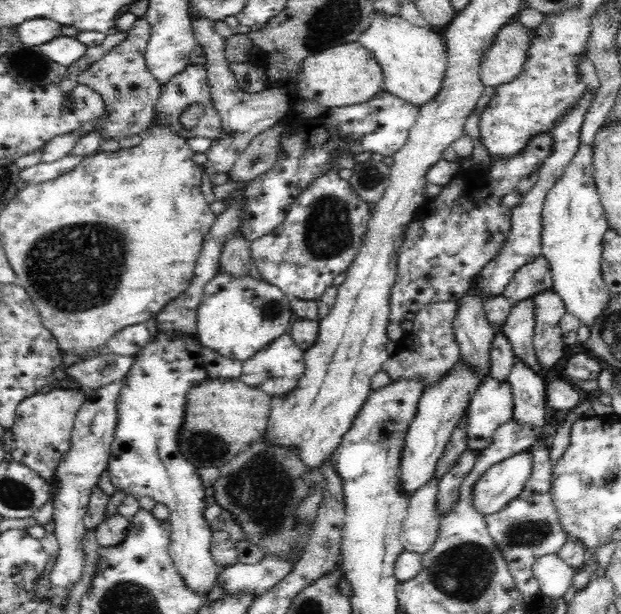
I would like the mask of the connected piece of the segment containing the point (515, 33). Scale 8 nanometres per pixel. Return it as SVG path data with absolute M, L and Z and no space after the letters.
M519 21L503 25L481 63L479 76L483 85L498 87L515 80L525 66L529 46L527 27Z

